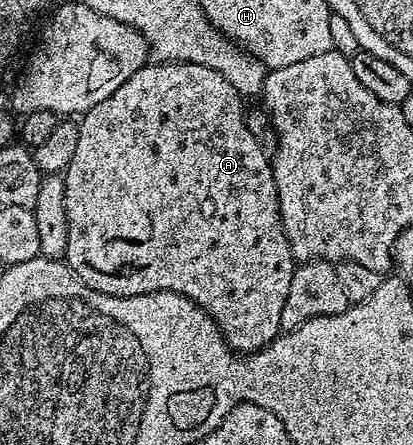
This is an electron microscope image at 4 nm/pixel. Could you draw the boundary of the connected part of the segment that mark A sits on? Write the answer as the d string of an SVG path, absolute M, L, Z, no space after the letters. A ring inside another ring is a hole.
M148 62L134 71L105 101L93 105L93 109L83 112L78 120L77 149L69 161L66 171L62 172L65 185L65 217L69 225L69 241L65 262L71 272L89 289L106 295L147 295L151 291L172 291L196 303L218 325L223 340L236 353L254 353L269 346L278 339L281 332L281 308L289 293L289 284L297 260L291 255L291 246L285 237L285 229L279 212L277 187L271 172L268 152L263 152L260 136L252 134L247 127L247 115L243 111L244 100L213 69L192 63Z

